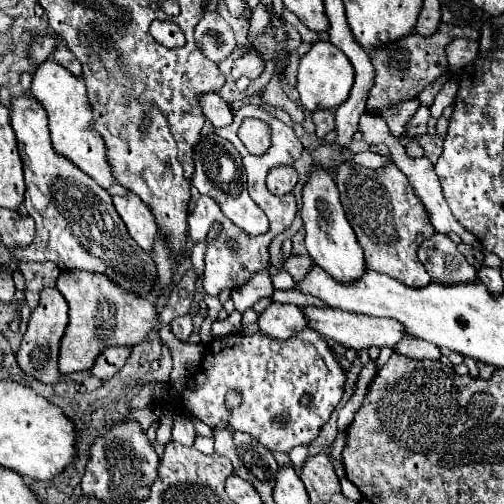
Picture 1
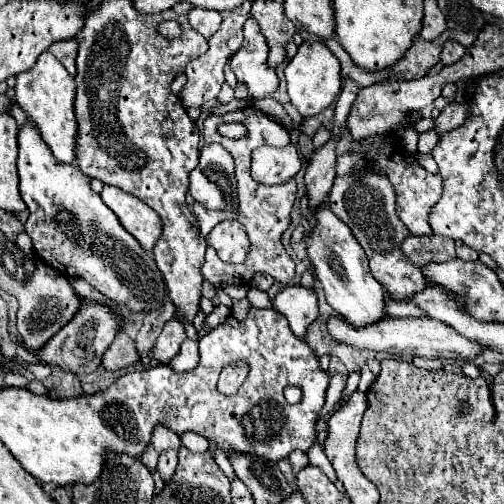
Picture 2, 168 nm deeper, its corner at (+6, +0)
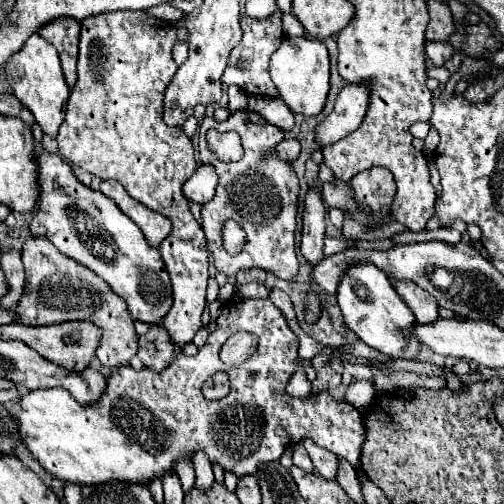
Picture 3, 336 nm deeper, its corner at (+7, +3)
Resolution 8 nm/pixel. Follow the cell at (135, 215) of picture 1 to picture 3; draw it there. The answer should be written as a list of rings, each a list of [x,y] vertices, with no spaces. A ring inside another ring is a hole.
[[[114,180],[100,182],[100,190],[102,190],[108,198],[112,198],[112,200],[118,204],[118,208],[120,208],[126,216],[130,216],[130,218],[140,226],[140,230],[144,232],[146,240],[148,240],[154,248],[158,248],[160,242],[172,232],[172,222],[170,222],[170,218],[166,218],[166,216],[162,216],[160,212],[154,212],[154,210],[146,208],[144,204],[140,204],[138,200],[130,198],[130,194],[124,190],[124,186],[122,186],[120,182],[114,182]]]

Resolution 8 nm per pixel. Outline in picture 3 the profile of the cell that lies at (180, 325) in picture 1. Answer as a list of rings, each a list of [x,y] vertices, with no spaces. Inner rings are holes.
[[[152,326],[148,334],[140,336],[138,340],[138,358],[142,360],[144,368],[150,370],[164,370],[174,360],[176,348],[162,326]]]

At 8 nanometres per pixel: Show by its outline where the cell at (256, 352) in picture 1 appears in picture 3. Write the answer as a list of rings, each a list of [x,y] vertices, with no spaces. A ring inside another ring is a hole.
[[[246,298],[246,300],[240,300],[240,302],[228,302],[222,306],[222,312],[216,320],[216,330],[210,332],[206,344],[200,348],[200,352],[194,356],[194,358],[188,358],[184,354],[178,354],[174,358],[174,362],[162,372],[162,374],[156,374],[148,368],[136,372],[132,370],[130,366],[122,366],[122,368],[116,368],[112,372],[112,376],[108,378],[108,390],[102,394],[102,398],[96,402],[96,404],[90,404],[90,406],[82,406],[78,404],[72,394],[68,394],[68,390],[64,388],[48,388],[48,390],[34,390],[34,392],[26,392],[22,398],[20,398],[20,406],[22,410],[16,414],[16,420],[20,422],[20,434],[24,438],[24,444],[26,448],[38,458],[38,462],[42,464],[42,468],[46,472],[50,472],[54,478],[62,480],[62,482],[72,482],[72,484],[106,484],[106,482],[132,482],[132,484],[150,484],[154,478],[162,478],[168,470],[174,470],[176,462],[178,460],[192,460],[194,454],[198,450],[206,452],[206,456],[210,458],[210,462],[216,462],[224,472],[234,472],[236,476],[246,476],[250,472],[256,472],[260,464],[264,462],[272,462],[272,460],[280,460],[280,456],[284,454],[284,450],[288,446],[294,446],[300,438],[308,436],[312,438],[318,446],[346,458],[354,468],[360,466],[360,454],[362,454],[362,444],[364,444],[364,416],[358,412],[358,410],[352,410],[352,406],[348,406],[348,402],[344,400],[336,400],[334,396],[330,396],[328,392],[322,392],[322,394],[312,394],[312,398],[308,400],[300,400],[300,398],[292,398],[286,394],[286,384],[288,380],[292,378],[292,374],[296,372],[296,364],[298,364],[298,336],[290,330],[286,318],[282,316],[282,312],[270,302],[270,300],[262,300],[262,298]],[[240,330],[246,330],[246,332],[252,332],[258,336],[258,346],[256,346],[256,352],[254,356],[250,356],[242,366],[226,366],[222,360],[220,360],[220,348],[222,344],[226,342],[228,336],[232,336],[234,332],[240,332]],[[224,370],[228,376],[230,376],[230,382],[232,382],[232,390],[228,396],[224,396],[222,400],[206,400],[202,396],[202,384],[216,372]]]

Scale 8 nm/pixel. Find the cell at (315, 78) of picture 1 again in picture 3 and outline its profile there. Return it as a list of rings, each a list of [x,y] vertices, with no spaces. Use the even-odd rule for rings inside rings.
[[[304,36],[286,38],[270,58],[270,76],[280,92],[280,98],[288,104],[292,112],[298,112],[302,116],[316,116],[322,112],[328,96],[330,80],[328,50],[320,40],[310,40]]]

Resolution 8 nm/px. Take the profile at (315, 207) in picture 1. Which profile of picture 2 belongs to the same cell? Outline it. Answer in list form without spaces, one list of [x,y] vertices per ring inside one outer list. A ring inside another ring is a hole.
[[[321,205],[321,209],[317,209],[315,227],[307,235],[305,245],[307,245],[307,257],[313,265],[313,273],[321,281],[329,305],[339,315],[343,315],[351,325],[357,327],[375,323],[385,317],[383,313],[385,289],[371,275],[363,247],[357,243],[351,229],[341,219],[335,217],[329,205]]]

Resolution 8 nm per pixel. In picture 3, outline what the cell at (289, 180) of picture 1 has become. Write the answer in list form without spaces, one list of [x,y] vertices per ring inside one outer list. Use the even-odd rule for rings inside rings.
[[[292,138],[292,140],[282,140],[282,142],[276,146],[276,154],[278,154],[278,158],[290,162],[290,160],[298,158],[298,154],[300,154],[300,142],[294,140],[294,138]]]

